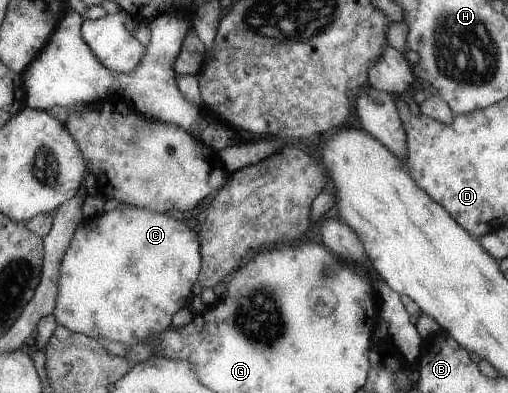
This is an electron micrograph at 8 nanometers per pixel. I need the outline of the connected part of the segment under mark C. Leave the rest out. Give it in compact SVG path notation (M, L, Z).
M119 206L111 211L101 212L90 218L85 218L81 221L73 235L71 241L67 243L67 249L61 255L61 261L57 267L57 293L55 293L55 307L51 311L55 319L56 325L61 325L73 333L80 333L91 337L91 339L100 338L107 339L111 343L123 343L133 345L145 343L145 339L153 333L163 331L169 325L171 315L179 309L179 307L187 307L191 300L191 285L195 281L195 277L200 274L200 247L197 233L191 231L183 221L175 221L173 217L169 217L165 213L157 213L154 211L147 211L137 206Z

